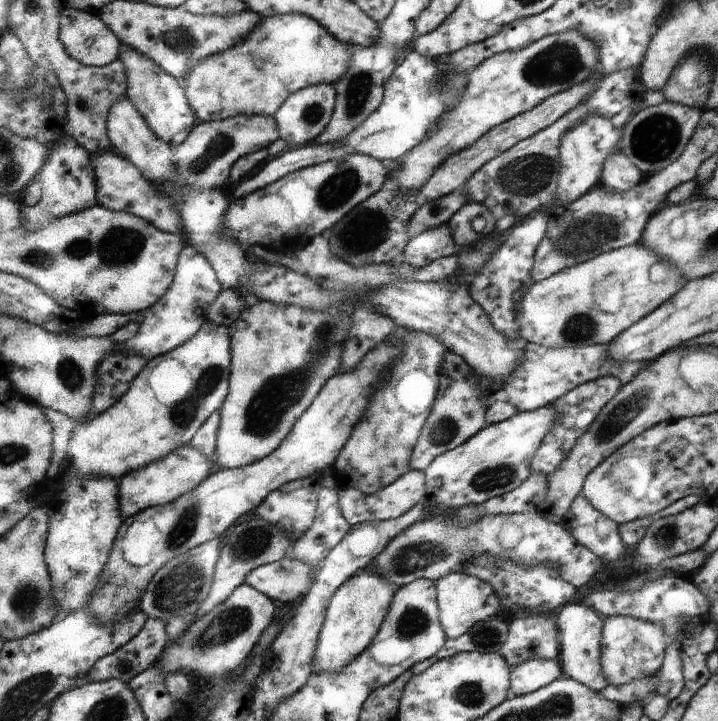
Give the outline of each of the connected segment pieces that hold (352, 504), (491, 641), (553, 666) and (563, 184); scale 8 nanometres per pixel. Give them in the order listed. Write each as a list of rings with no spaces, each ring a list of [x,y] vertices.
[[[410,470],[400,476],[395,483],[391,483],[373,494],[362,493],[358,489],[345,486],[343,483],[341,483],[337,492],[339,508],[353,527],[364,522],[394,520],[411,511],[413,507],[417,507],[426,498],[426,477],[423,476],[421,471]]]
[[[492,617],[477,623],[471,631],[456,639],[448,639],[447,643],[436,652],[431,659],[417,663],[411,669],[412,675],[418,675],[432,667],[438,660],[446,659],[460,652],[480,652],[480,653],[499,653],[503,645],[507,643],[507,636],[510,634],[510,625],[507,625],[502,618]]]
[[[531,659],[511,670],[511,695],[521,696],[539,690],[562,677],[560,666],[551,659]]]
[[[593,115],[564,136],[560,147],[562,171],[559,173],[558,191],[555,193],[556,205],[568,207],[600,184],[603,164],[609,155],[618,151],[622,134],[622,129],[614,128],[610,119]]]

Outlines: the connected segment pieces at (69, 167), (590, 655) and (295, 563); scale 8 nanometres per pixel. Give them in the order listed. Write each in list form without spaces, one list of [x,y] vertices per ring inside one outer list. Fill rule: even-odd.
[[[64,136],[60,144],[56,144],[56,148],[52,150],[43,165],[37,182],[42,190],[42,202],[38,202],[38,206],[28,208],[28,222],[32,224],[36,224],[38,220],[40,223],[50,222],[54,218],[62,218],[66,214],[78,210],[84,211],[90,206],[98,205],[92,156],[70,136]],[[66,194],[68,194],[68,202],[66,202]]]
[[[569,602],[558,612],[554,618],[559,636],[559,660],[563,665],[565,677],[584,684],[596,693],[609,686],[603,674],[602,666],[602,620],[599,614],[590,610],[584,603],[573,604]]]
[[[284,558],[283,560],[260,566],[255,571],[251,571],[247,575],[247,579],[244,580],[244,583],[251,585],[265,596],[272,596],[272,600],[292,605],[299,596],[306,596],[310,591],[312,582],[309,577],[310,571],[310,567],[299,562],[297,559],[288,560],[288,558]]]

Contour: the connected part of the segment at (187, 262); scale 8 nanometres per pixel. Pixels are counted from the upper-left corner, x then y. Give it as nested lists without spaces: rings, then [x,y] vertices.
[[[192,246],[184,248],[176,268],[174,282],[153,307],[143,312],[138,333],[125,342],[128,351],[148,362],[187,344],[203,327],[207,320],[206,312],[218,299],[222,290],[218,274],[211,268],[207,258]]]

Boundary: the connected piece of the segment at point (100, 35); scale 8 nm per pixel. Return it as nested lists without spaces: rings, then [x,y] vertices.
[[[66,7],[60,16],[59,24],[62,26],[59,40],[66,46],[68,54],[82,65],[104,67],[119,59],[122,42],[107,28],[106,24],[103,24],[102,18],[97,13]]]

